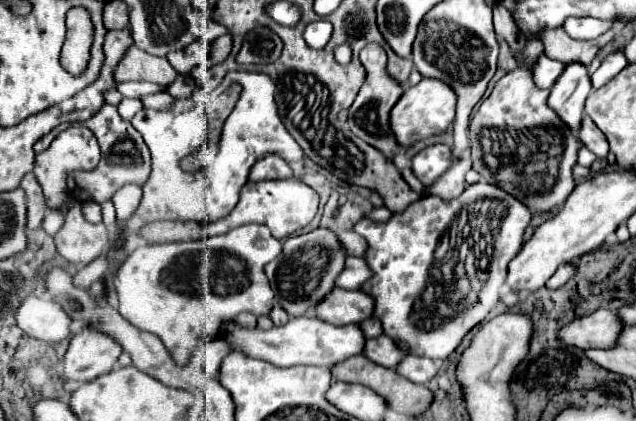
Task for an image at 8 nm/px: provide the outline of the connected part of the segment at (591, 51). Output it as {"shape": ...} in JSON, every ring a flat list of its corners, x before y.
{"shape":[[552,28,552,30,546,30,540,38,544,44,546,56,560,62,580,62,588,66,592,58,598,54,598,50,614,38,614,30,610,28,600,38,594,38,594,40,574,40,564,32,564,28]]}

